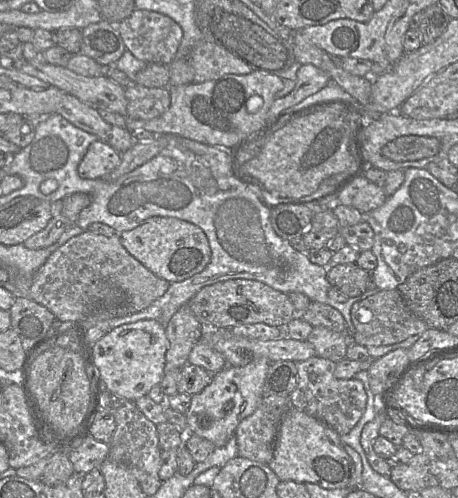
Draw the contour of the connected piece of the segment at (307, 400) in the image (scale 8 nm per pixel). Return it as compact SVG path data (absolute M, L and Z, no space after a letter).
M318 356L295 364L298 384L289 395L291 406L325 423L340 436L349 433L365 412L367 395L363 383L356 378L336 378L336 362Z

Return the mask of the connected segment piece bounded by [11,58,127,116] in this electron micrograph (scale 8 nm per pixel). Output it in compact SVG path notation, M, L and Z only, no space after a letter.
M21 58L12 61L12 65L15 69L26 73L30 76L34 76L44 82L47 82L66 94L75 96L81 102L90 105L97 110L108 110L116 112L123 116L126 115L126 98L125 88L110 80L108 77L85 77L69 70L66 67L52 65L47 62L39 64L36 62L27 61L25 58Z

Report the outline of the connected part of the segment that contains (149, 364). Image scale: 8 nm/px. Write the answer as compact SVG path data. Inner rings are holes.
M147 319L109 330L93 345L91 352L103 389L135 402L147 395L152 387L159 385L164 375L167 348L168 339L164 325Z

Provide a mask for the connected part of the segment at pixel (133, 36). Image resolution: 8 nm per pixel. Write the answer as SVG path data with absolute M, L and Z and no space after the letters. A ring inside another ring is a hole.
M135 9L129 17L117 24L116 28L125 48L146 63L169 65L175 58L183 36L182 28L173 19L150 10Z

